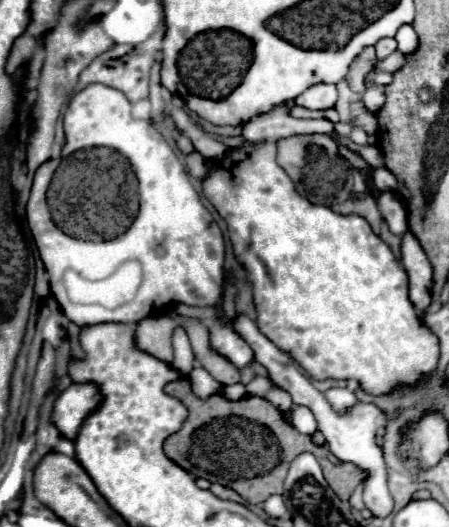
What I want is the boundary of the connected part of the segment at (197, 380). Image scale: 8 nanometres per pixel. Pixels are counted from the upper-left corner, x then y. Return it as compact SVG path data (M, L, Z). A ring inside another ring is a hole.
M194 368L188 378L190 378L190 384L192 384L194 394L198 394L200 398L208 398L210 394L220 392L220 388L222 388L222 384L216 382L212 378L212 374L206 372L204 368Z

